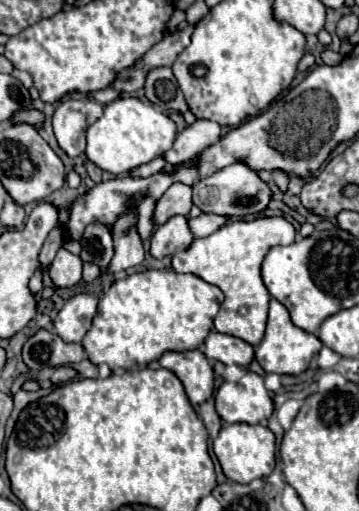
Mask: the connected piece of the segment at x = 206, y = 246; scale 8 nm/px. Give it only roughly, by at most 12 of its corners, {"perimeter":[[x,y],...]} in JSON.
{"perimeter":[[278,216],[230,222],[172,256],[224,292],[214,328],[258,346],[260,266],[294,242]]}

